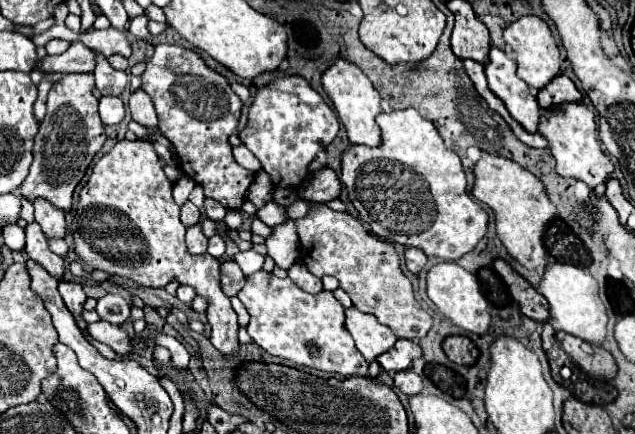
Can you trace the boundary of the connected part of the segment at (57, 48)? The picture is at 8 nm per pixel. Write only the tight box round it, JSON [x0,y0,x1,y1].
[46,39,70,55]

